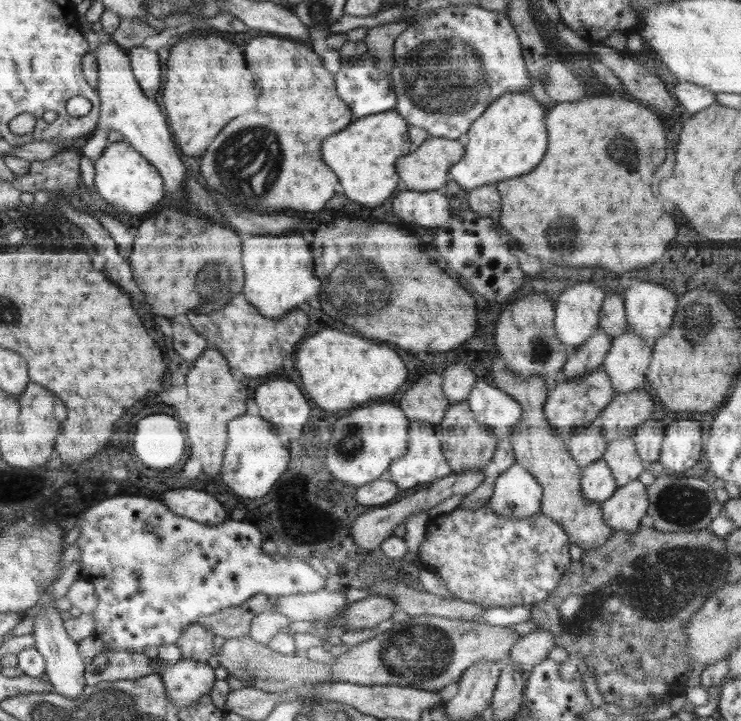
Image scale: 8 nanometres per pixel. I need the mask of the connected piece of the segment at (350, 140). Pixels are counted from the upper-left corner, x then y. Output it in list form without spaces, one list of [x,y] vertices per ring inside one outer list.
[[[394,110],[384,111],[353,119],[348,128],[322,144],[322,160],[338,176],[348,198],[366,206],[378,206],[394,194],[398,182],[394,164],[400,156],[412,151],[408,128],[409,124],[401,114]]]

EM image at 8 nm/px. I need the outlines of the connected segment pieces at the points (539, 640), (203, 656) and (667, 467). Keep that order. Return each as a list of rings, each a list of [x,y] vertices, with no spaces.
[[[536,629],[523,636],[510,647],[508,662],[524,667],[534,668],[543,662],[556,646],[554,634],[548,630]]]
[[[192,623],[174,643],[181,650],[182,659],[196,659],[206,663],[216,651],[216,640],[216,634],[208,631],[204,625]]]
[[[678,416],[670,418],[666,424],[658,462],[665,472],[683,475],[699,461],[703,449],[700,418]]]

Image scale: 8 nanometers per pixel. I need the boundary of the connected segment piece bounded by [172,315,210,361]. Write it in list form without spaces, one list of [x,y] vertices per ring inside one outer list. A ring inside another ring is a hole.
[[[178,315],[172,320],[174,330],[174,350],[189,361],[195,361],[206,349],[210,348],[208,341],[198,335],[190,321],[184,315]]]

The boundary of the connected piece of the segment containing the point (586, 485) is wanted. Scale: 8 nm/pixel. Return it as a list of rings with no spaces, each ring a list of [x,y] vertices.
[[[604,459],[592,462],[590,466],[581,469],[582,496],[590,502],[606,502],[619,487]]]

